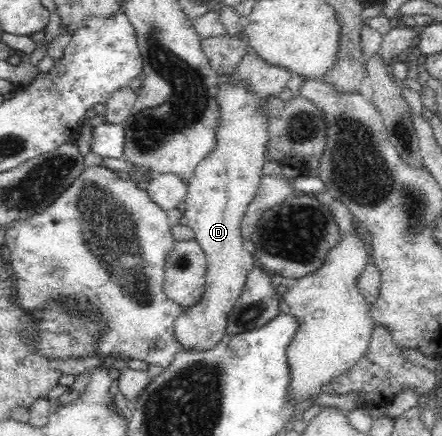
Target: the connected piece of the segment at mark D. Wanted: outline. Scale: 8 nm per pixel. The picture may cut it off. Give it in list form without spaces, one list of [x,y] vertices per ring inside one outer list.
[[[233,73],[223,75],[219,78],[215,99],[219,104],[219,114],[216,117],[215,146],[204,155],[203,161],[196,165],[182,204],[183,215],[188,220],[187,225],[189,229],[193,230],[195,239],[206,255],[208,263],[206,289],[203,298],[195,306],[185,310],[174,324],[181,348],[199,351],[215,347],[216,343],[226,337],[225,327],[228,315],[231,314],[232,307],[241,296],[250,269],[258,264],[254,254],[251,254],[242,244],[241,225],[247,206],[258,191],[262,177],[261,168],[265,163],[265,155],[269,152],[269,116],[263,114],[267,113],[265,107],[269,102],[262,95],[258,95],[253,86],[248,85],[246,78],[235,76]]]

